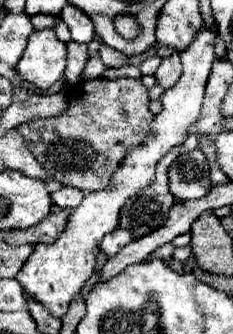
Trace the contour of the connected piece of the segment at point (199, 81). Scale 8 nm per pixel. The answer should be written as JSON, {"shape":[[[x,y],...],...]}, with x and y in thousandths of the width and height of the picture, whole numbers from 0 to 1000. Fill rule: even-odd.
{"shape":[[[867,75],[858,99],[833,105],[824,129],[773,159],[781,171],[781,231],[747,260],[704,272],[695,284],[695,338],[661,350],[652,362],[652,404],[635,404],[635,422],[618,434],[567,446],[549,470],[532,476],[532,494],[489,518],[481,554],[429,578],[378,578],[361,602],[300,638],[292,674],[275,698],[206,734],[155,734],[137,763],[112,775],[103,799],[69,823],[77,847],[94,853],[103,877],[137,889],[155,907],[172,907],[189,925],[215,931],[232,949],[275,949],[292,931],[300,901],[343,877],[361,847],[395,829],[412,769],[429,757],[429,722],[455,698],[489,692],[506,674],[506,638],[515,620],[549,590],[575,590],[601,566],[618,566],[652,530],[661,530],[661,500],[670,488],[747,440],[790,422],[807,404],[807,386],[858,344],[867,320],[867,290],[876,290],[876,260],[884,237],[901,225],[910,189],[918,189],[918,123],[927,123],[927,81]]]}

